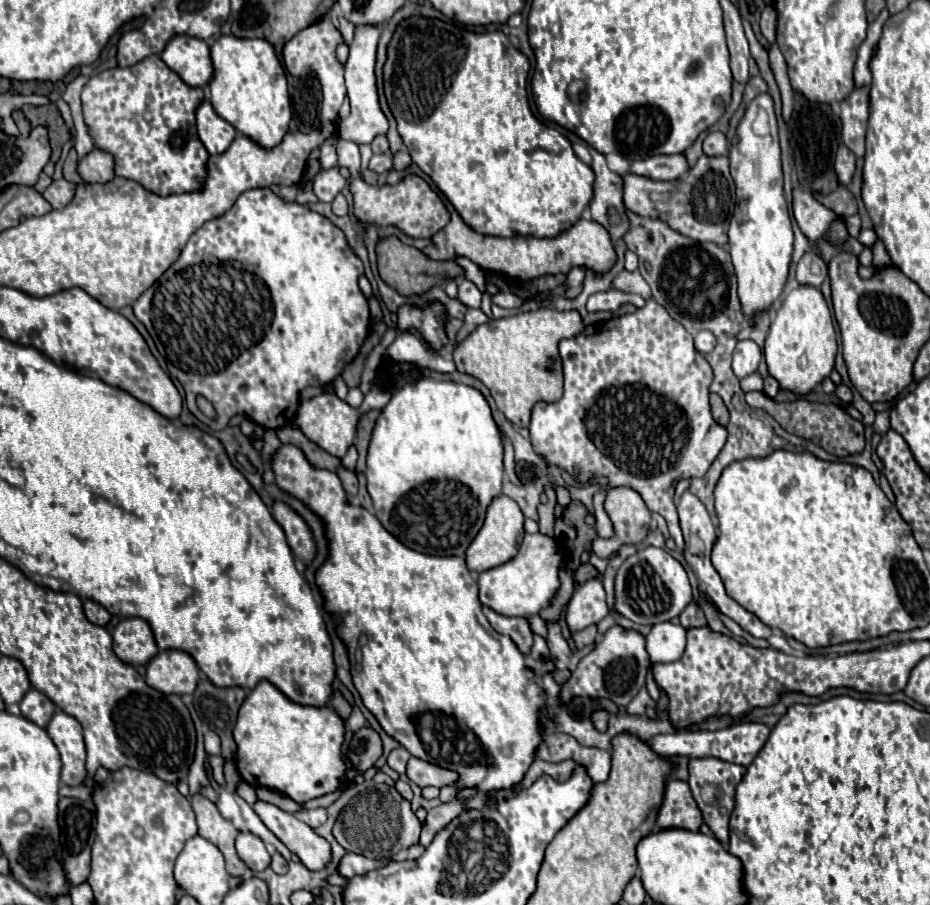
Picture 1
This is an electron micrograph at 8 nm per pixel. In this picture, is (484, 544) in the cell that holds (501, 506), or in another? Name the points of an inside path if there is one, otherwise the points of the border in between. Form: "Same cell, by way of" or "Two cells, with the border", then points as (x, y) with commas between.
Same cell, by way of (490, 522)

